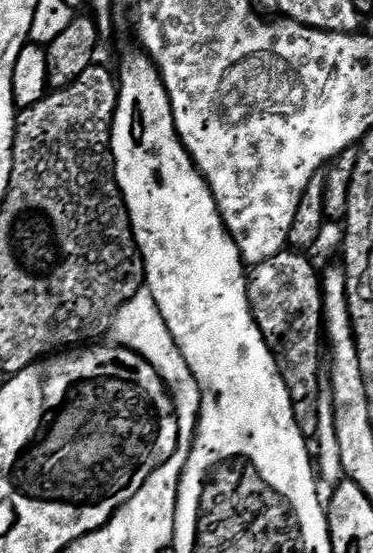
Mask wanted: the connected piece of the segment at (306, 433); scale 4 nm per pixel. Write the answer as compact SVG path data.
M284 251L278 253L277 255L273 255L273 259L265 259L265 263L261 263L260 265L254 266L250 270L248 279L247 279L247 294L249 295L249 299L251 300L251 314L255 317L255 325L261 331L261 335L265 339L265 343L267 346L271 348L271 353L275 356L275 362L277 363L277 367L281 371L281 379L285 379L285 387L289 391L289 395L291 396L291 401L295 405L295 418L297 419L297 427L301 427L301 435L308 439L313 439L317 435L317 407L319 406L319 398L321 396L321 390L319 390L319 341L321 345L321 338L324 336L325 333L325 322L323 319L323 286L321 284L321 273L320 270L315 270L315 265L313 262L310 261L308 254L303 251Z

